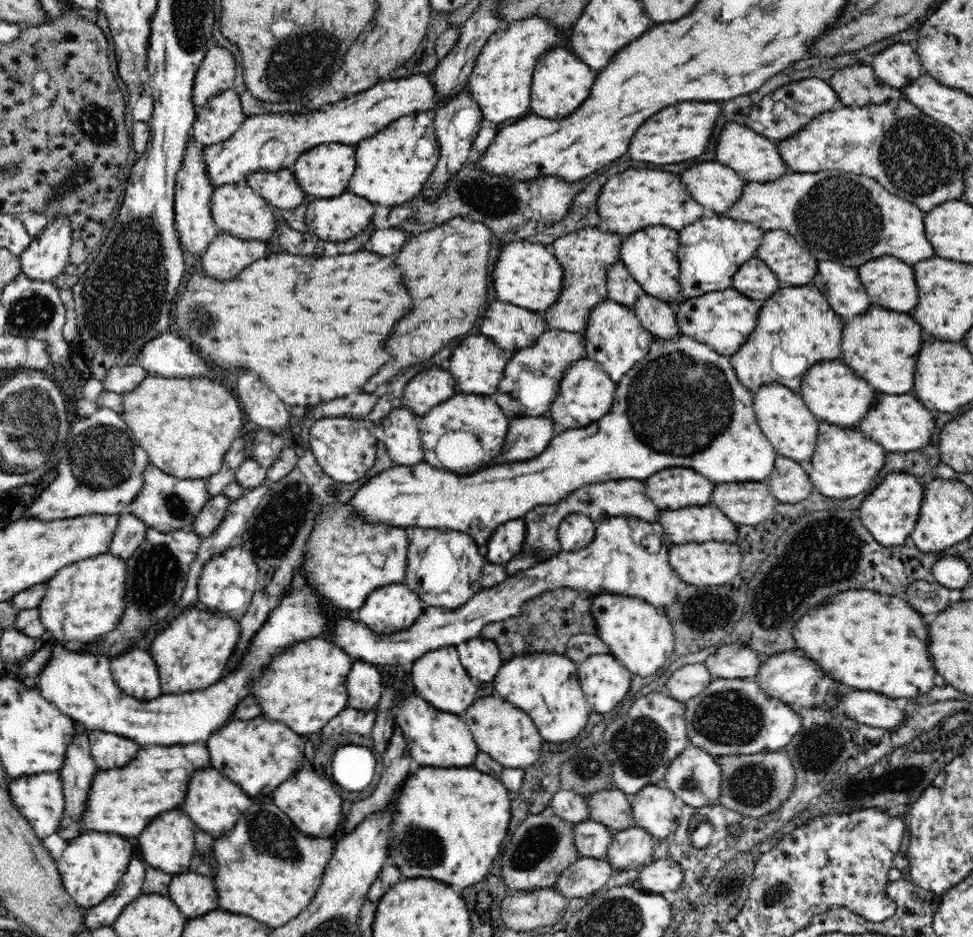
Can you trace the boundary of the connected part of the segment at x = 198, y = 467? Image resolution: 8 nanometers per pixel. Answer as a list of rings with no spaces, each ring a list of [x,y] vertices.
[[[148,373],[134,390],[122,394],[122,400],[124,410],[120,416],[132,430],[136,442],[148,454],[149,461],[176,478],[206,479],[216,474],[232,441],[243,429],[241,403],[238,404],[222,384],[212,382],[212,378],[164,378],[157,373]]]

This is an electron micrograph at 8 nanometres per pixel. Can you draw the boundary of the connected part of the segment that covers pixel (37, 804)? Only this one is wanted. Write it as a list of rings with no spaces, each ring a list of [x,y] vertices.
[[[59,772],[34,774],[32,776],[20,776],[12,779],[6,776],[9,796],[17,806],[17,809],[26,817],[32,825],[35,833],[41,839],[54,834],[60,828],[60,821],[64,814],[65,798],[63,784]]]

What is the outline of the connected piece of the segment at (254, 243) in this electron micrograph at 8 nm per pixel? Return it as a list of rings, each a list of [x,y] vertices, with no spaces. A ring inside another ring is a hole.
[[[221,231],[200,258],[201,268],[212,278],[236,278],[240,270],[266,256],[262,239],[240,238]]]

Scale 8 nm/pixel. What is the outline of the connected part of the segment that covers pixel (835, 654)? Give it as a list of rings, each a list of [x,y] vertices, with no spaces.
[[[870,590],[834,594],[804,614],[792,634],[828,676],[856,690],[870,688],[890,698],[916,698],[934,688],[936,670],[928,658],[928,624],[902,596]]]

